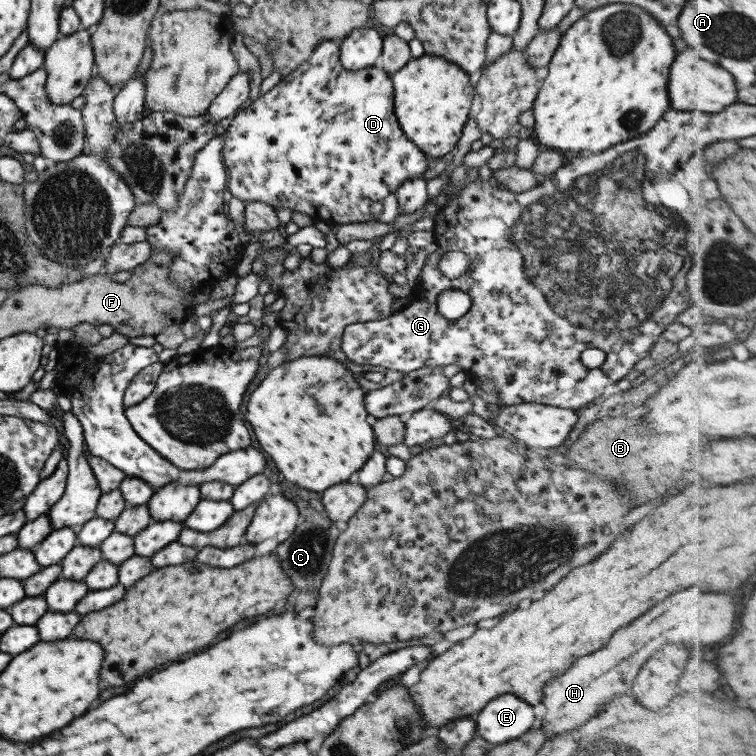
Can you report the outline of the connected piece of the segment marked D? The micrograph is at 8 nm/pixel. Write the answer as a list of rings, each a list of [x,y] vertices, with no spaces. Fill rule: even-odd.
[[[321,41],[313,47],[309,58],[305,62],[281,78],[280,82],[277,82],[271,90],[259,95],[229,122],[223,133],[221,158],[227,171],[226,188],[232,196],[245,203],[253,201],[265,202],[265,204],[271,205],[274,210],[289,208],[291,212],[305,214],[315,222],[324,221],[327,225],[339,226],[341,224],[375,221],[375,214],[371,214],[371,210],[368,209],[371,204],[381,202],[385,196],[395,192],[401,182],[405,182],[409,178],[423,177],[423,172],[425,172],[430,160],[427,160],[426,154],[419,150],[400,129],[393,112],[393,90],[390,76],[377,65],[361,68],[362,70],[357,71],[344,70],[345,68],[341,66],[338,59],[338,50],[337,41]]]

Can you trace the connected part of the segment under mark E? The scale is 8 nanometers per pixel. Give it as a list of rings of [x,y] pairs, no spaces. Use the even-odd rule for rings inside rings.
[[[512,695],[497,696],[489,700],[473,718],[476,734],[489,742],[491,747],[525,734],[535,720],[531,706]]]

